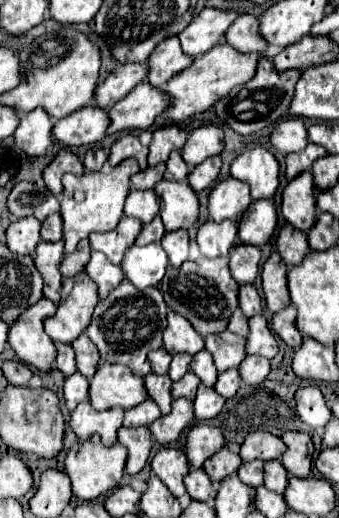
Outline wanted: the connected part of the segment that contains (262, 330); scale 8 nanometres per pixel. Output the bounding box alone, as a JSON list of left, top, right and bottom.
[246,314,278,358]

